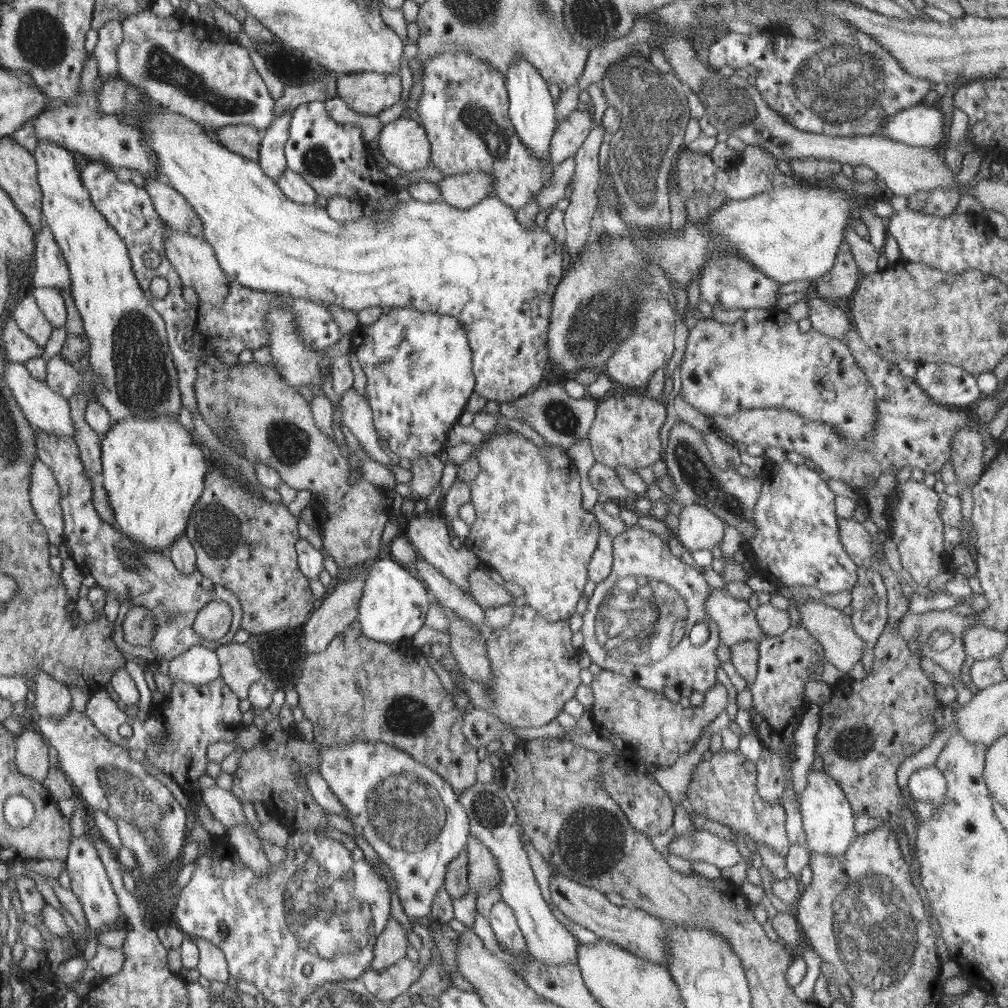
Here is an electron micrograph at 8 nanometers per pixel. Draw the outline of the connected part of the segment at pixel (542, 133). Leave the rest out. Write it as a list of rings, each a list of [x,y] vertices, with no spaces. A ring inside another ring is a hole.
[[[518,60],[505,72],[505,84],[509,93],[509,116],[522,142],[539,161],[549,158],[549,148],[555,133],[555,102],[552,100],[549,84],[538,69],[526,60]]]

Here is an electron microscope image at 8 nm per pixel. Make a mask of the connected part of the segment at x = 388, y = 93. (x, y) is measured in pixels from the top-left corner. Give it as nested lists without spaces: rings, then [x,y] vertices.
[[[352,72],[337,75],[337,96],[354,112],[376,116],[400,102],[402,84],[399,75],[377,72]]]

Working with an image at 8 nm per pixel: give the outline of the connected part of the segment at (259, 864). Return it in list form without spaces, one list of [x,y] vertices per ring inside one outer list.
[[[230,827],[226,834],[230,846],[237,848],[241,859],[258,873],[258,876],[268,876],[272,866],[262,850],[261,840],[248,827]]]

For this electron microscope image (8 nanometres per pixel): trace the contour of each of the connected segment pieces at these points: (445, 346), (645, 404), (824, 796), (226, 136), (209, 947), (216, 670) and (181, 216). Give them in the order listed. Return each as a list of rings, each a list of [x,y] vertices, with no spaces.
[[[394,307],[388,314],[382,314],[381,319],[377,323],[368,327],[363,325],[358,326],[351,335],[351,351],[356,354],[362,370],[367,376],[365,391],[367,393],[368,404],[373,412],[374,428],[380,438],[379,444],[382,442],[382,438],[384,438],[388,442],[388,448],[394,454],[411,461],[417,458],[435,455],[437,452],[446,449],[448,433],[452,430],[454,424],[458,424],[459,420],[462,420],[462,416],[466,416],[466,409],[470,408],[470,400],[474,400],[474,392],[476,392],[477,388],[477,377],[473,368],[473,349],[471,348],[471,342],[468,340],[468,336],[466,336],[466,330],[458,322],[458,318],[454,318],[454,316],[450,316],[449,314],[440,316],[440,314],[434,314],[432,312],[422,314],[422,312],[418,312],[415,308]]]
[[[648,396],[606,397],[597,404],[587,438],[595,460],[609,467],[625,466],[638,472],[661,459],[660,428],[666,422],[666,407]]]
[[[809,770],[808,784],[800,798],[800,816],[805,828],[805,845],[815,853],[838,856],[844,854],[857,837],[854,831],[856,814],[853,812],[842,788],[824,772]]]
[[[228,125],[216,130],[216,138],[226,148],[256,161],[260,158],[263,135],[252,125]]]
[[[194,938],[200,952],[200,961],[197,964],[198,972],[209,981],[227,982],[229,970],[225,954],[210,940]]]
[[[194,641],[184,654],[164,664],[164,670],[174,681],[208,684],[221,678],[219,658],[206,643]]]
[[[152,177],[146,179],[145,183],[156,212],[167,226],[180,232],[188,232],[192,236],[203,236],[201,217],[177,190],[167,182]]]

